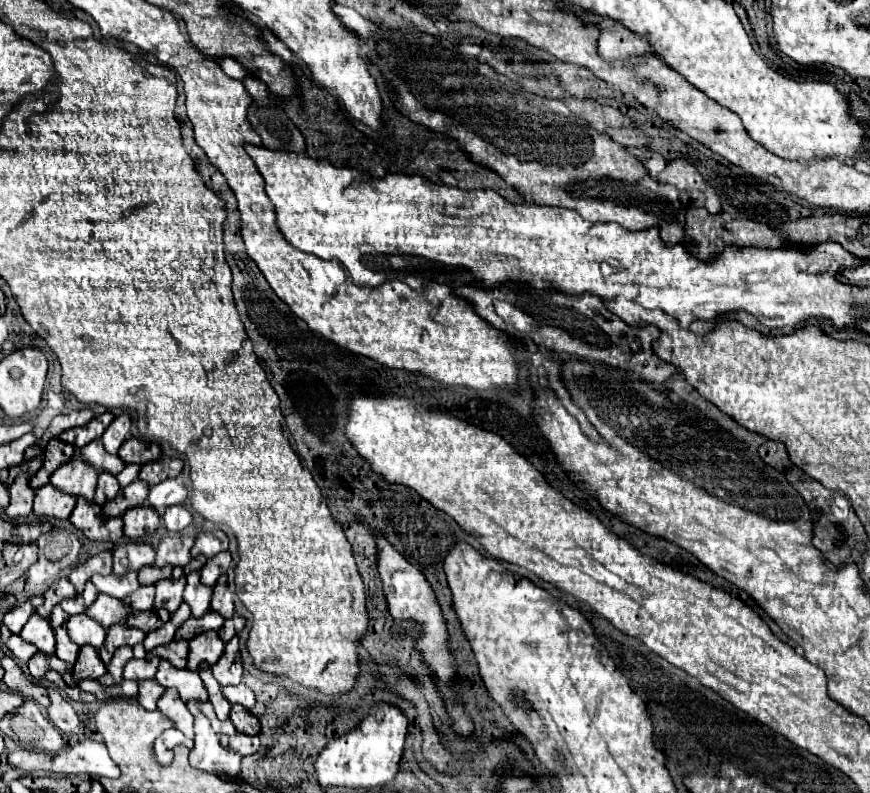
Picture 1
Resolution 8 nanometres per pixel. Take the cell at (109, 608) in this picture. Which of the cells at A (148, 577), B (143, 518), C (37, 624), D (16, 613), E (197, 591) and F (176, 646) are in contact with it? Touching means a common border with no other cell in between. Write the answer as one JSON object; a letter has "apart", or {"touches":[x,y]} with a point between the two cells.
{"A":"apart","B":"apart","C":"apart","D":"apart","E":"apart","F":"apart"}

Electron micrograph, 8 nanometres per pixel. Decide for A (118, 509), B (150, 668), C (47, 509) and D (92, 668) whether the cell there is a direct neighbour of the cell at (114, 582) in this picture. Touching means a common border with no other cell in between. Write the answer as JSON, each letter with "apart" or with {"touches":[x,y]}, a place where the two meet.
{"A":"apart","B":"apart","C":"apart","D":"apart"}

